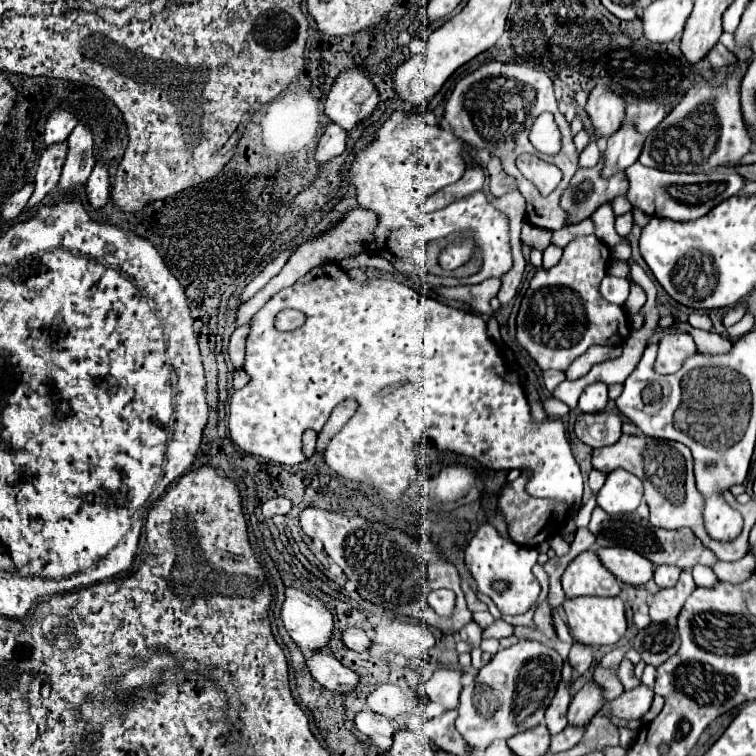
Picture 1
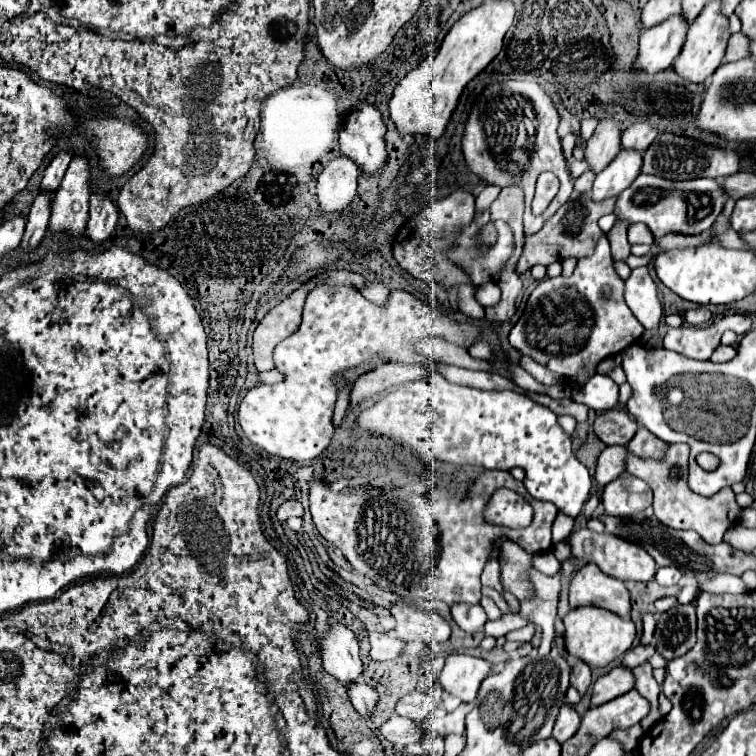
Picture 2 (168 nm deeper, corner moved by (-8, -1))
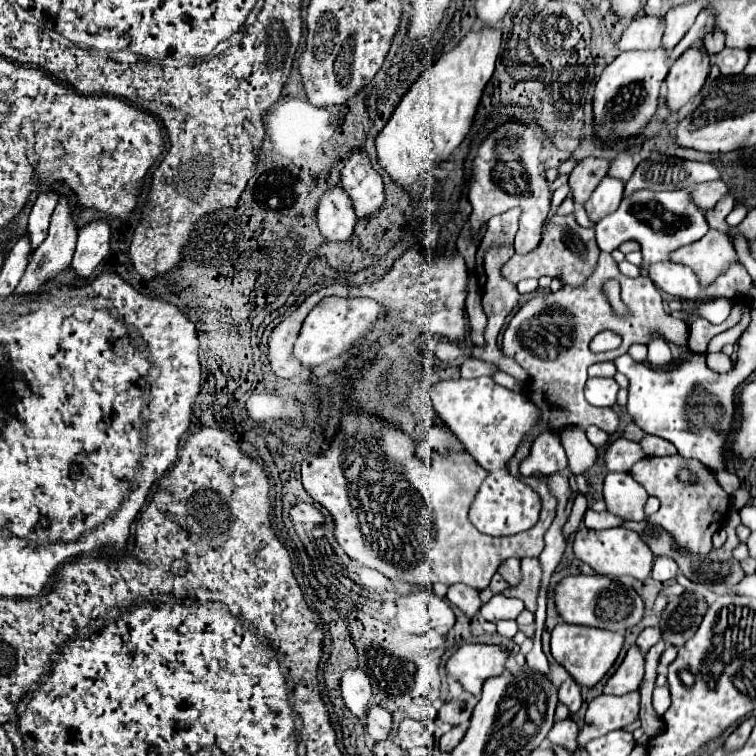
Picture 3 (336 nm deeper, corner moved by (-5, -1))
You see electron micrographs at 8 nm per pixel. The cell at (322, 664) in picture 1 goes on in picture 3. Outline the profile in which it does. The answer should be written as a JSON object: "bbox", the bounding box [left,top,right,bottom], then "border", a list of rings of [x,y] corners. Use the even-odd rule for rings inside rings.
{"bbox":[365,707,393,741],"border":[[[371,707],[369,713],[367,713],[365,727],[367,727],[369,735],[375,741],[385,741],[389,737],[389,733],[391,733],[391,727],[393,727],[391,713],[385,711],[385,709],[381,709],[381,707]]]}

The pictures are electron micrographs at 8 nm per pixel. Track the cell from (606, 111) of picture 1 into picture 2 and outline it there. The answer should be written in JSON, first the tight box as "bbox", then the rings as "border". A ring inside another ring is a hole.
{"bbox":[584,119,622,173],"border":[[[600,119],[594,135],[588,139],[584,149],[588,167],[594,173],[600,173],[600,169],[604,169],[612,161],[612,157],[616,157],[616,153],[620,151],[620,135],[622,131],[614,119]]]}

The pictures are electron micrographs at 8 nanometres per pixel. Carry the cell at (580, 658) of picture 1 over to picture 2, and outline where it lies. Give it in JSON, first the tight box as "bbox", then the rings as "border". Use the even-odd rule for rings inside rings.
{"bbox":[570,661,592,695],"border":[[[578,661],[576,667],[572,669],[570,685],[574,685],[580,691],[580,695],[584,695],[590,683],[592,683],[592,669],[590,669],[590,665],[586,665],[584,661]]]}

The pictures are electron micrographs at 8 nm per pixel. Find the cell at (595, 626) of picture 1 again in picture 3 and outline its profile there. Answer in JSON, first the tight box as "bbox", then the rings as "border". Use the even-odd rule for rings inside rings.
{"bbox":[551,623,623,687],"border":[[[559,623],[551,631],[551,655],[553,659],[567,669],[567,673],[581,685],[581,687],[593,687],[597,685],[607,671],[613,667],[619,651],[623,647],[623,635],[621,633],[609,633],[603,629],[589,629],[589,627],[577,627],[577,625],[565,625]]]}

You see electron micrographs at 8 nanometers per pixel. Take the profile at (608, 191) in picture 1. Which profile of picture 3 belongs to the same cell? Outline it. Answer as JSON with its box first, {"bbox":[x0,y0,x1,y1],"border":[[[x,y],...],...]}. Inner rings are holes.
{"bbox":[501,215,599,287],"border":[[[555,215],[551,219],[549,225],[543,227],[543,237],[541,237],[541,243],[537,249],[533,249],[533,253],[527,253],[527,255],[513,255],[503,267],[501,267],[501,275],[517,285],[519,281],[523,279],[529,279],[529,277],[551,277],[551,279],[559,279],[563,285],[571,285],[571,287],[581,287],[589,275],[593,273],[595,265],[597,265],[597,259],[599,259],[599,247],[595,243],[595,233],[593,229],[585,229],[585,227],[579,227],[573,219],[573,215],[567,215],[567,217],[559,217]]]}

